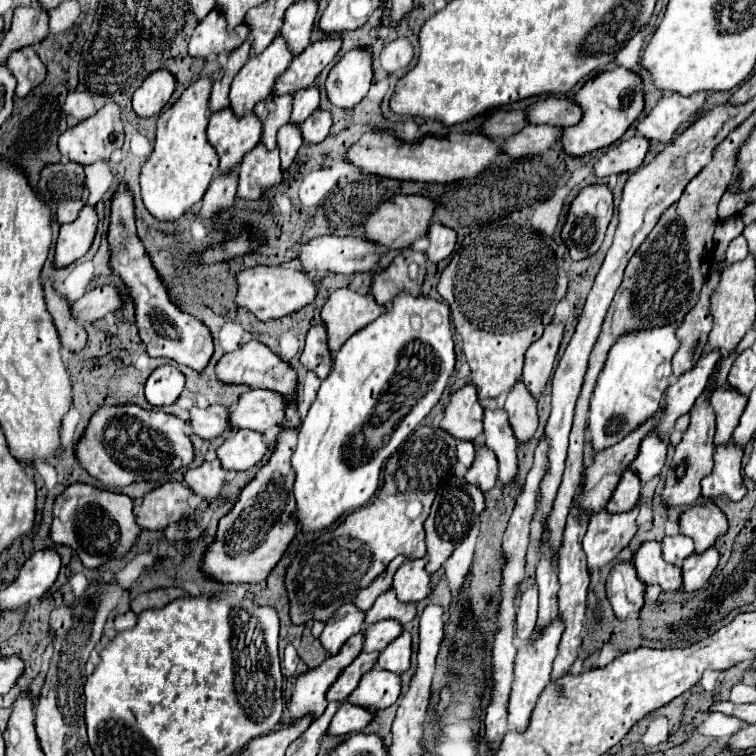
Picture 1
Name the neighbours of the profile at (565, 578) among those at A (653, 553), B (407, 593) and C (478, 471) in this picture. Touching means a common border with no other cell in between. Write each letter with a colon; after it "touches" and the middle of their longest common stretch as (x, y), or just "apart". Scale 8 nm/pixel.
A: apart
B: apart
C: apart

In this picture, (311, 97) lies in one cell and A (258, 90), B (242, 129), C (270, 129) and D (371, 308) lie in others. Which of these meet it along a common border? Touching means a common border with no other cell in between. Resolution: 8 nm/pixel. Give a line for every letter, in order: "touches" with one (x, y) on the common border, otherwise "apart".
A: apart
B: apart
C: touches (291, 108)
D: apart

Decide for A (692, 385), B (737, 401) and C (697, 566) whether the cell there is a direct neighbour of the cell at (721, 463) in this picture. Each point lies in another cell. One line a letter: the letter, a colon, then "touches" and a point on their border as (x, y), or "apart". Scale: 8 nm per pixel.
A: apart
B: touches (722, 443)
C: apart

